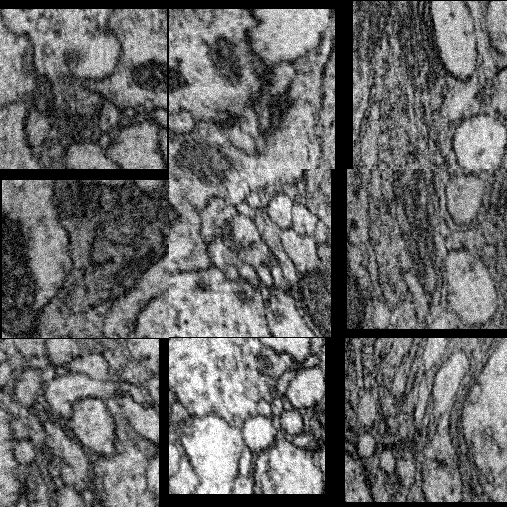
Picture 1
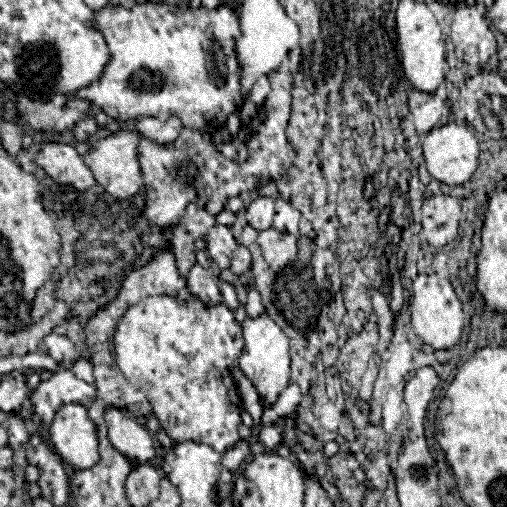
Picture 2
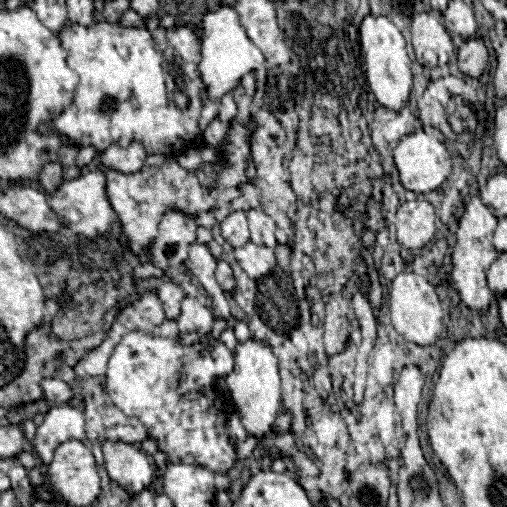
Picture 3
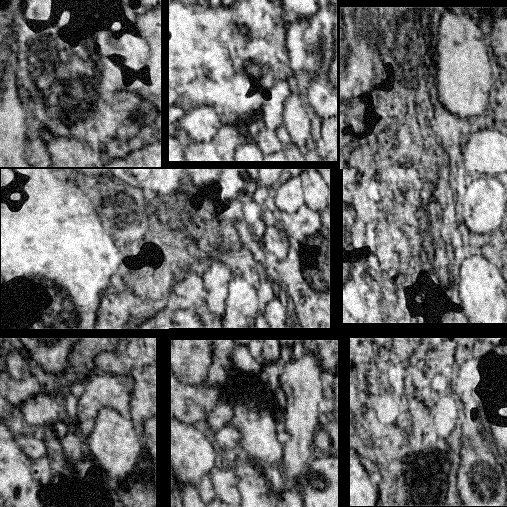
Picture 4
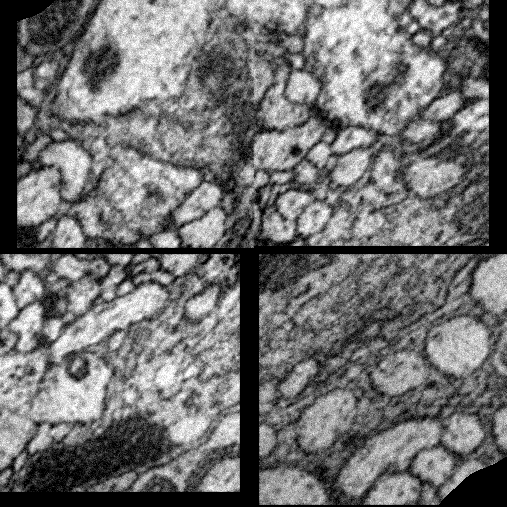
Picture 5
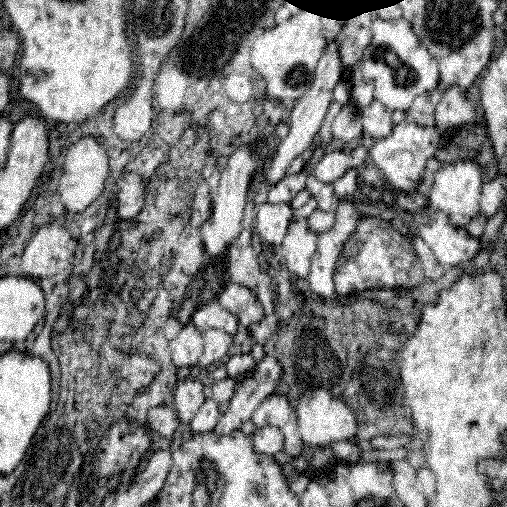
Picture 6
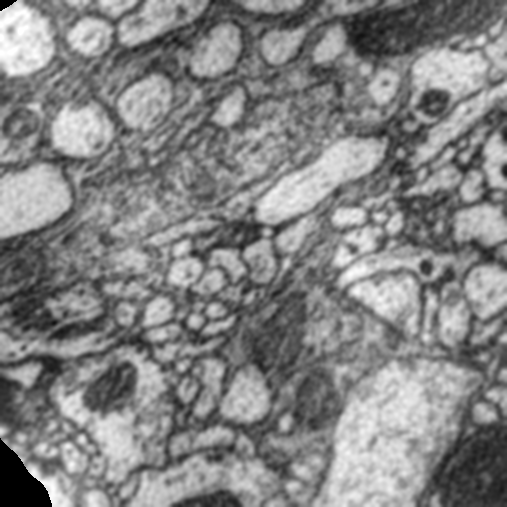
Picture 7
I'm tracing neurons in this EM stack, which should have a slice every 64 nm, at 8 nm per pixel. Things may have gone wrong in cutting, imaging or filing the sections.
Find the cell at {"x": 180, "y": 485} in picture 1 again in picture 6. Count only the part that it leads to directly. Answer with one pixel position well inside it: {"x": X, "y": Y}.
{"x": 376, "y": 120}

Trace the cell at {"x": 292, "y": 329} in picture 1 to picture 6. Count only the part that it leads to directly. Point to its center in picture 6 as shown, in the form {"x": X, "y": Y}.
{"x": 306, "y": 116}

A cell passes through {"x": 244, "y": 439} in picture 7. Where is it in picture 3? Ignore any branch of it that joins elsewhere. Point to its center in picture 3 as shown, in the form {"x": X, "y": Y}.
{"x": 51, "y": 178}

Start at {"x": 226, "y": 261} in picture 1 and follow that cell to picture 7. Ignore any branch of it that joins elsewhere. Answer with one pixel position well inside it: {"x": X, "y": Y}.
{"x": 351, "y": 244}

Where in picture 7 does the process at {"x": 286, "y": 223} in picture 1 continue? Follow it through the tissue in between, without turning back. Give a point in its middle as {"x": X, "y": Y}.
{"x": 214, "y": 279}

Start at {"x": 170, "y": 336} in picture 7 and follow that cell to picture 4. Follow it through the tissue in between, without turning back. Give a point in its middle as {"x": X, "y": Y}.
{"x": 273, "y": 105}

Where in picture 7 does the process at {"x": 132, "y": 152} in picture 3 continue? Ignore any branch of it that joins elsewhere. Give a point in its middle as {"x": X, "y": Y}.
{"x": 185, "y": 391}

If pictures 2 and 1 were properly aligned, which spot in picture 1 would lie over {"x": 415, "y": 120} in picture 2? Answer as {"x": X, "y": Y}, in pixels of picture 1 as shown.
{"x": 447, "y": 113}

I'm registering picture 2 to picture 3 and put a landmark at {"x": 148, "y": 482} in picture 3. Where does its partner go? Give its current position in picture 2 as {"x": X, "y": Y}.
{"x": 154, "y": 460}

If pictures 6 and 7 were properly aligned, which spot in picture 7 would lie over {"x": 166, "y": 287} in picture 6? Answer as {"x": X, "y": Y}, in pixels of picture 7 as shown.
{"x": 206, "y": 212}

